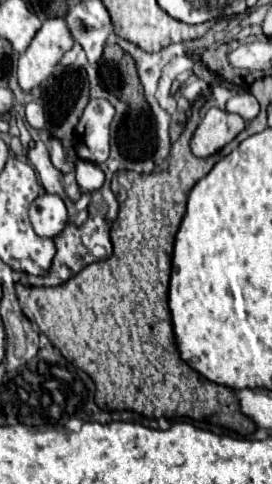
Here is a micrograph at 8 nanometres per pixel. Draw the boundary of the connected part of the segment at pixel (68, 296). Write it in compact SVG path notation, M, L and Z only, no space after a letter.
M204 99L196 101L180 139L172 143L168 171L150 175L136 171L114 173L112 191L120 203L118 219L110 231L114 255L86 265L74 279L58 287L26 287L16 283L16 297L22 313L30 321L36 321L54 347L92 377L100 409L126 409L144 417L166 417L170 421L210 421L214 417L216 427L250 437L256 425L242 415L236 391L210 385L180 359L168 309L168 251L172 251L174 235L184 217L188 191L222 159L222 155L200 159L190 151L190 135L194 135L194 127L200 123L198 109L202 103Z

